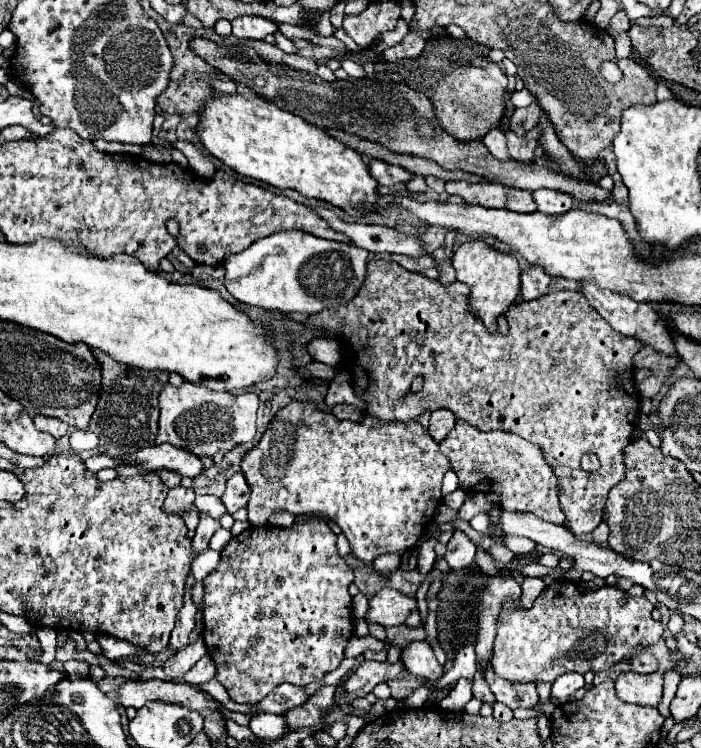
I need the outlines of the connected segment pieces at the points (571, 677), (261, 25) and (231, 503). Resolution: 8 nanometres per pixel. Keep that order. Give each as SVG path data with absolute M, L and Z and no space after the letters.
M567 673L567 675L561 675L559 679L555 679L553 683L553 695L559 699L559 703L567 703L569 697L577 691L585 687L585 679L583 675L579 673Z
M239 17L233 21L233 35L239 39L265 39L275 33L277 25L263 17Z
M235 473L229 481L227 481L227 489L221 497L221 503L225 505L227 513L233 515L237 509L241 507L247 507L247 501L249 501L249 487L247 487L247 481L243 479L241 473Z

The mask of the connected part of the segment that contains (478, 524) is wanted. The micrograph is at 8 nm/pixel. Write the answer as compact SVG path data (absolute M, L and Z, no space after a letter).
M479 513L479 515L475 515L475 517L469 521L469 525L471 525L473 529L477 529L479 533L489 533L489 531L491 531L491 525L489 525L489 517L487 517L487 513Z

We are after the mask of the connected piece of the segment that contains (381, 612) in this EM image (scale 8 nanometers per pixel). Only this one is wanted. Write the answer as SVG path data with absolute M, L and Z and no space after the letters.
M381 589L373 595L369 603L369 611L365 615L365 621L379 623L383 627L403 625L405 619L411 615L411 611L417 609L417 599L403 595L395 589Z

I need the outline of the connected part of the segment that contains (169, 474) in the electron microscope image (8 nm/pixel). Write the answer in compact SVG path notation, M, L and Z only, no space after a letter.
M159 469L159 471L157 471L157 475L163 479L163 483L165 483L167 487L177 487L177 485L181 483L181 475L179 475L179 473L175 473L175 471Z

